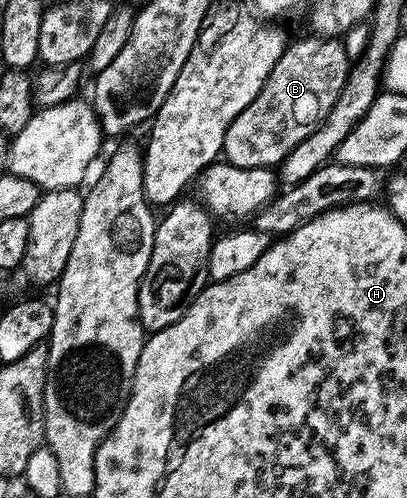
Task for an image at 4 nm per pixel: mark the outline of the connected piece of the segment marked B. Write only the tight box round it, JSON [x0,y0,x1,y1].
[222,37,349,167]

